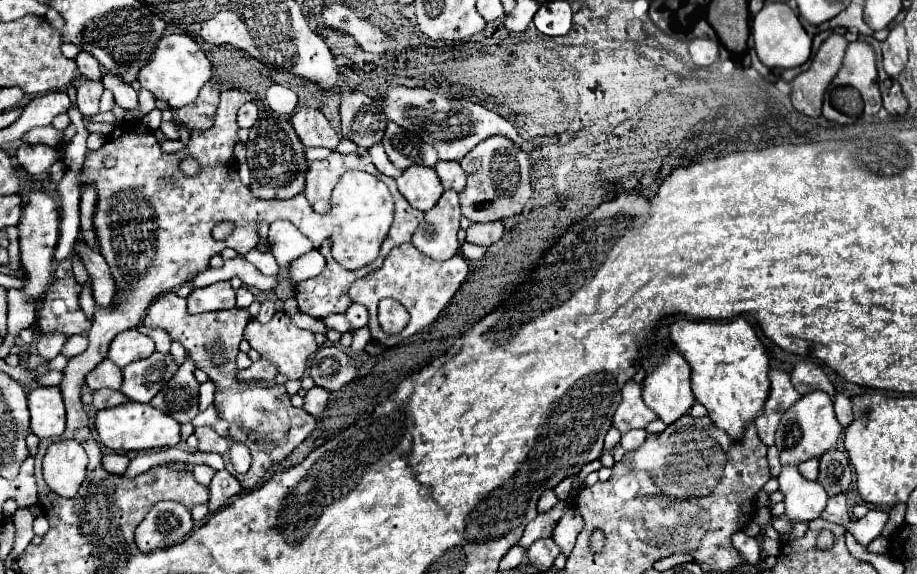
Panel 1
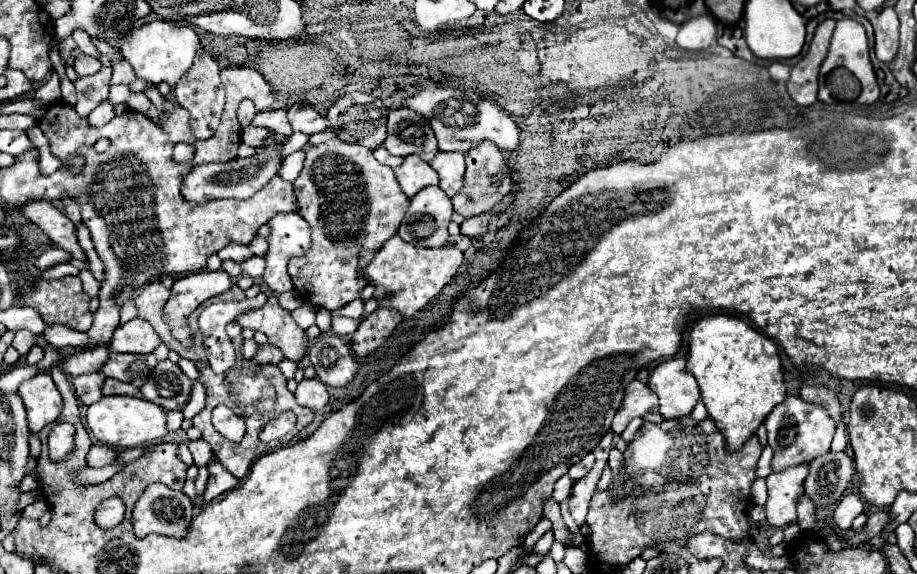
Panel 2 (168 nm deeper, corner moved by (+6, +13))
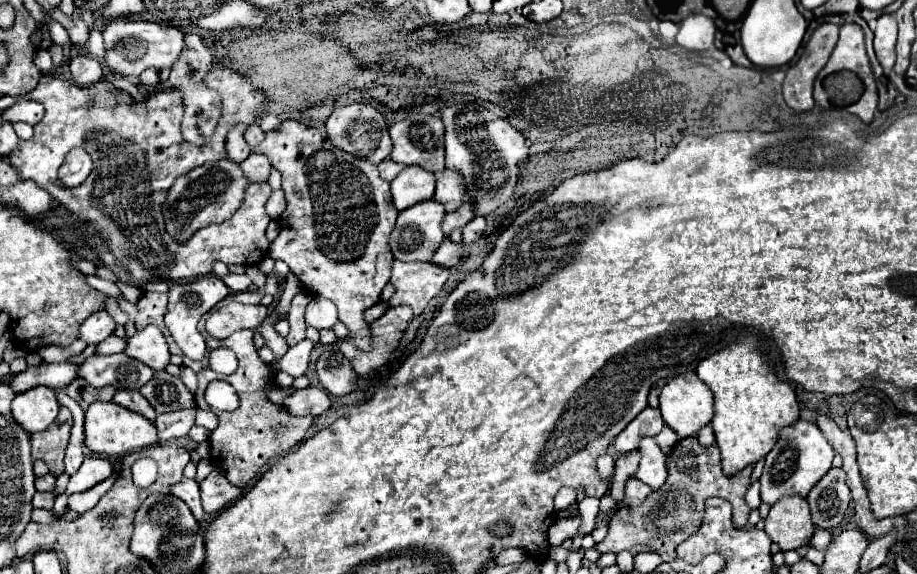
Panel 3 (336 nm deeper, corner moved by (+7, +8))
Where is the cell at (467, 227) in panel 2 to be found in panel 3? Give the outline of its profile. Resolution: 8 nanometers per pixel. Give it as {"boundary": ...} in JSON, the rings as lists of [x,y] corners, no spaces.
{"boundary":[[[475,217],[473,221],[469,221],[469,223],[461,229],[461,233],[463,233],[463,243],[473,243],[473,241],[477,241],[477,239],[483,235],[483,231],[485,231],[485,219]]]}

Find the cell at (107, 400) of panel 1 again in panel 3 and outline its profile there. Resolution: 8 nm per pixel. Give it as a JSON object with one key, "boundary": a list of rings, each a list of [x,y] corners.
{"boundary":[[[117,391],[115,393],[115,399],[113,399],[117,405],[125,407],[125,409],[131,409],[135,413],[141,413],[147,421],[155,423],[155,409],[149,405],[149,401],[139,393],[139,391]]]}

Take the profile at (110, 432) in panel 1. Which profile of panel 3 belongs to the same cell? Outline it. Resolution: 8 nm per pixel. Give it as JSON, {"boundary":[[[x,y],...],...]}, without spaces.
{"boundary":[[[95,401],[85,411],[85,445],[91,453],[117,457],[117,455],[127,455],[131,451],[149,447],[153,443],[157,443],[157,429],[151,421],[145,421],[145,417],[141,417],[139,413],[127,411],[125,407],[113,401],[109,403]]]}

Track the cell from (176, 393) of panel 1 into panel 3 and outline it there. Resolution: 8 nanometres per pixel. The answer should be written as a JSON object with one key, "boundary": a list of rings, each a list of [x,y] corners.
{"boundary":[[[157,371],[153,379],[139,389],[139,393],[153,405],[157,413],[179,411],[185,407],[195,407],[195,399],[179,377],[167,371]]]}

